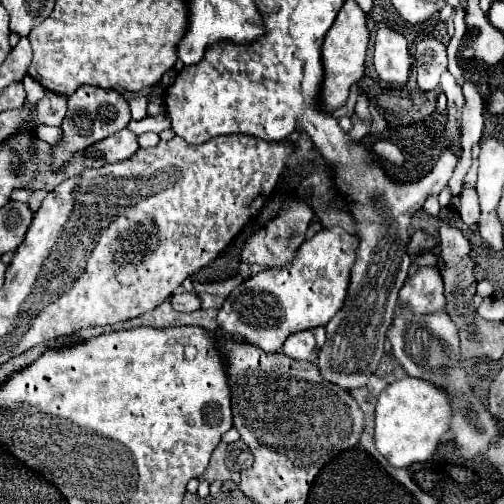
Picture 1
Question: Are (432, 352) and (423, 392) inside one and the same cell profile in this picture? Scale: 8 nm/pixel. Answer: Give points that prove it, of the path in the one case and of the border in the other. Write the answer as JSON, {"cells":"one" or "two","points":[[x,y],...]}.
{"cells":"two","points":[[410,377],[419,380],[423,379],[439,387],[439,390],[445,390],[451,407],[449,435]]}

